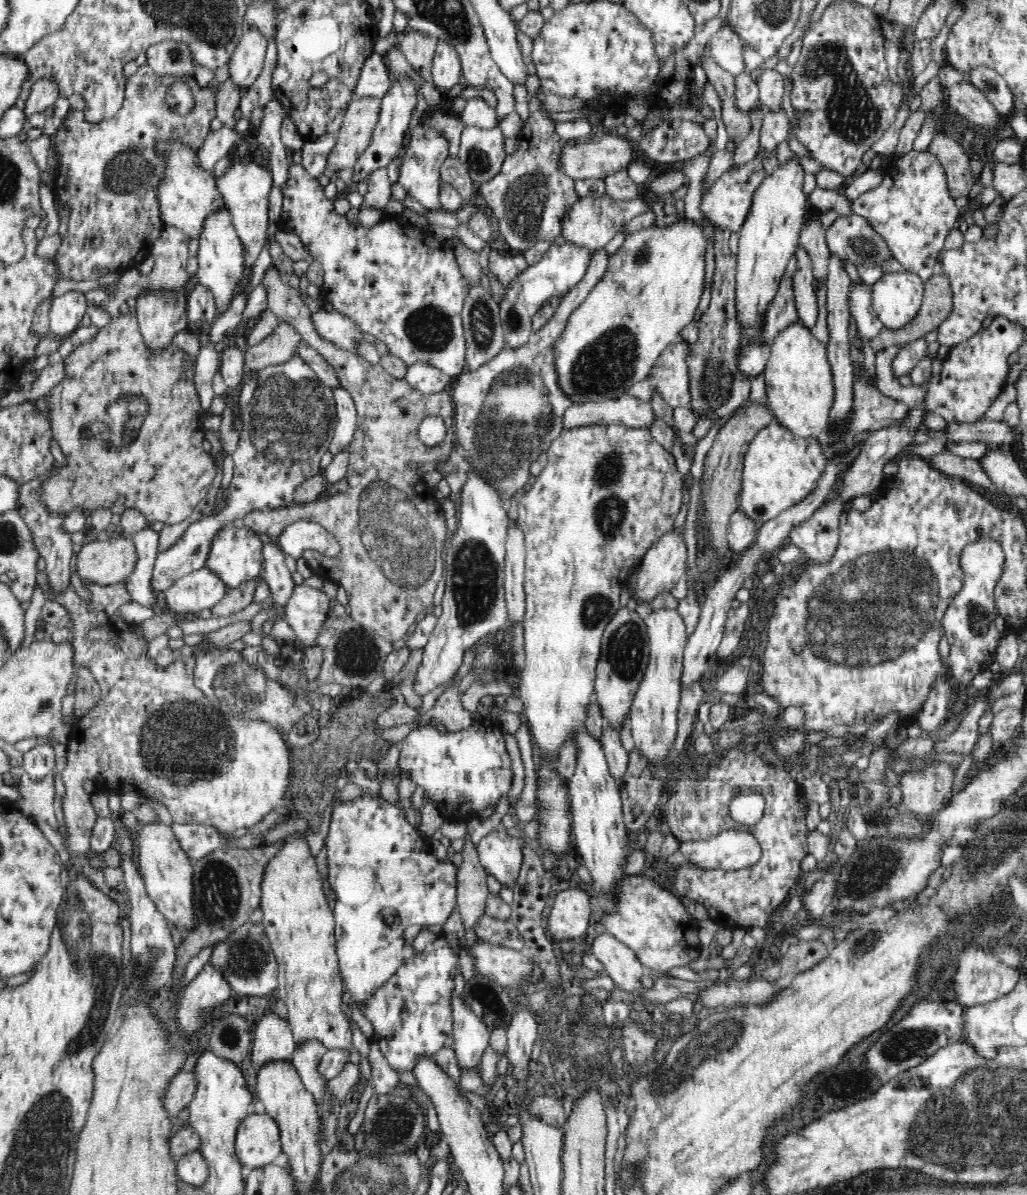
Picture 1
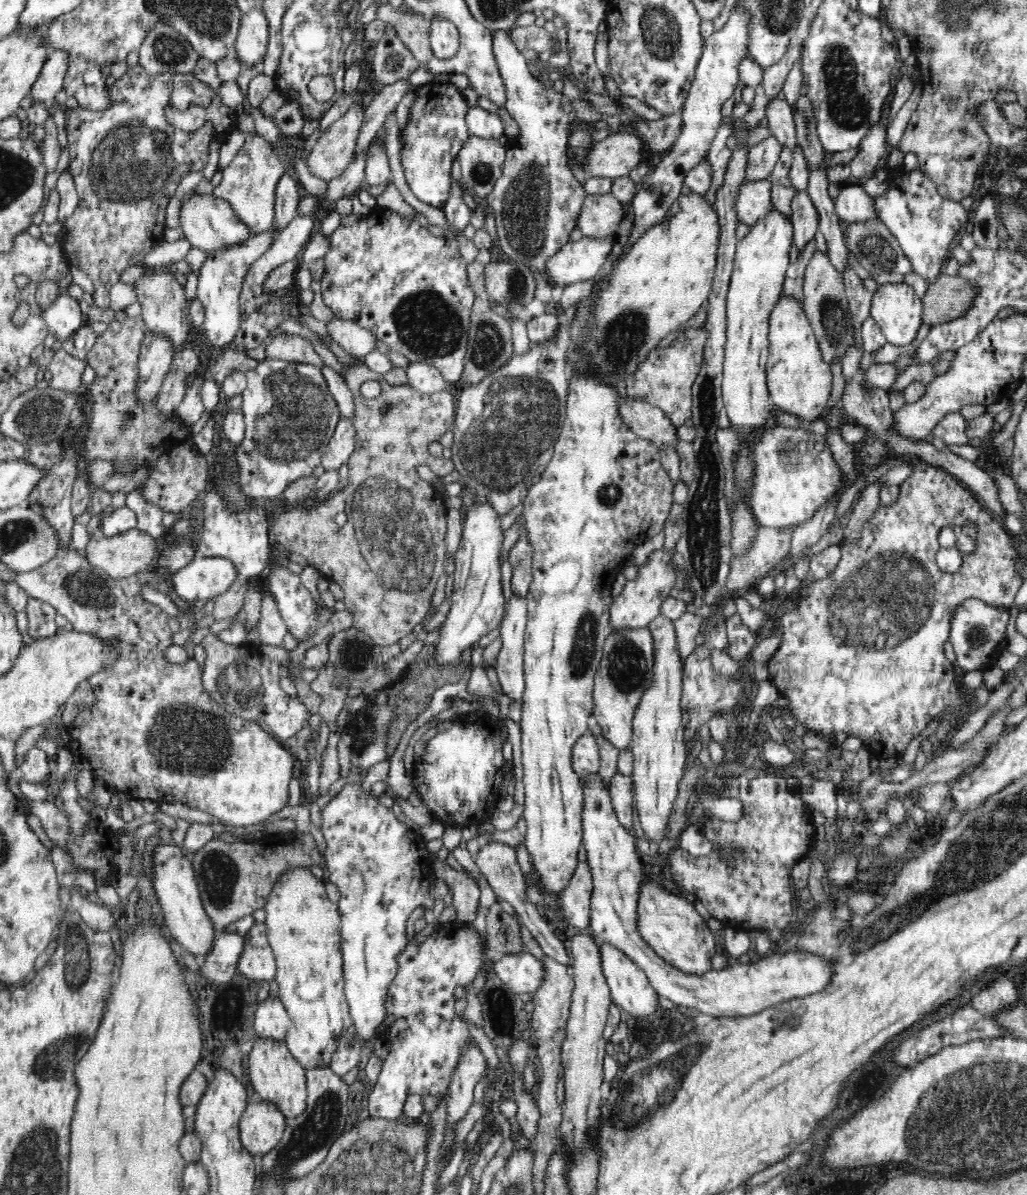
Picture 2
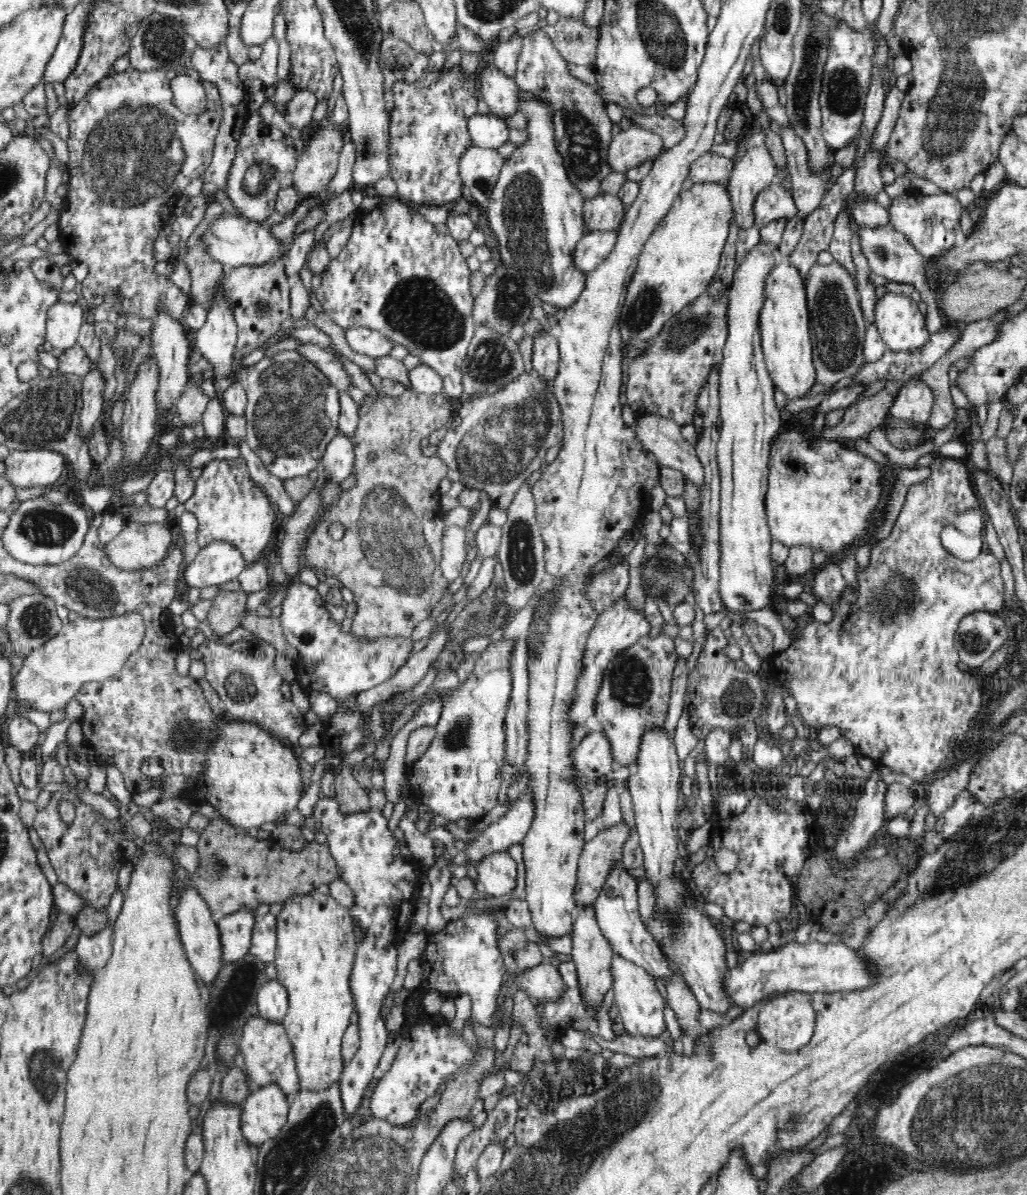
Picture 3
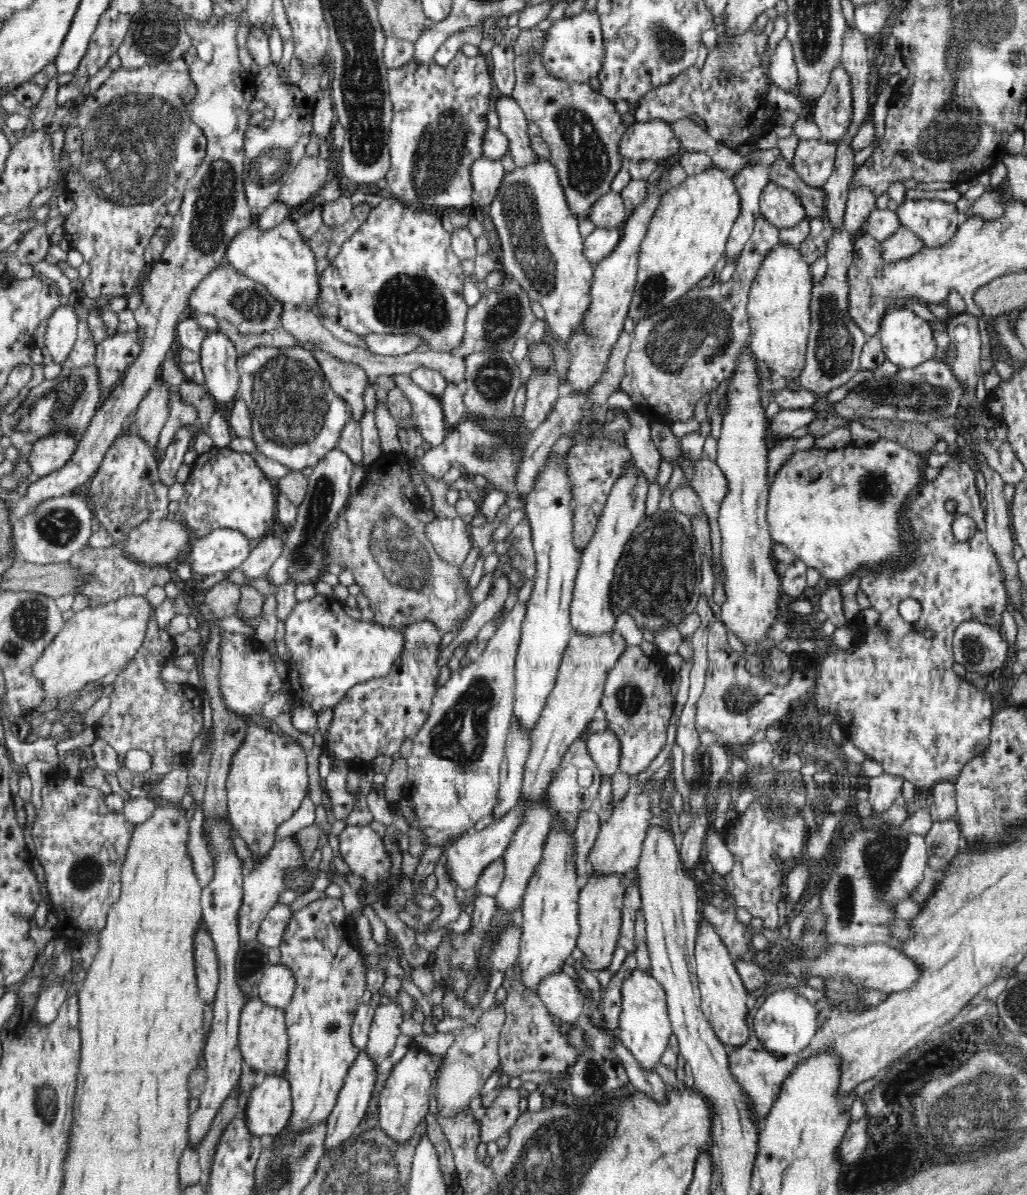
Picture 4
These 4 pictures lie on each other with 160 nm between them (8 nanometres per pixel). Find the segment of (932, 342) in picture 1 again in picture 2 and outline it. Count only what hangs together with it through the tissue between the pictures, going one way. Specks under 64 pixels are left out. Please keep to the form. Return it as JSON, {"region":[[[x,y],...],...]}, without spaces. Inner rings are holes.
{"region":[[[940,274],[928,284],[922,299],[922,324],[932,327],[960,318],[966,310],[970,310],[976,290],[978,287],[958,274]],[[886,342],[880,350],[876,353],[868,354],[867,352],[860,358],[860,369],[865,371],[868,367],[876,363],[892,363],[894,368],[898,368],[898,372],[902,372],[909,365],[923,365],[924,362],[916,364],[916,361],[912,358],[915,353],[915,346],[908,344],[908,346],[894,346],[890,342]]]}

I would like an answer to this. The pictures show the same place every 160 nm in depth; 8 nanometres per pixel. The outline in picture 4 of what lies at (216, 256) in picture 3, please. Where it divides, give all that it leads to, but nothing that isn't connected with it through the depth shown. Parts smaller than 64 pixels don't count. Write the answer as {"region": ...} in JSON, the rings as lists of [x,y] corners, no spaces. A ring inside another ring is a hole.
{"region":[[[291,218],[284,219],[270,230],[262,230],[256,225],[240,230],[226,250],[229,266],[263,284],[268,292],[286,307],[317,306],[320,285],[316,272],[316,258],[309,241],[298,233],[298,225]]]}

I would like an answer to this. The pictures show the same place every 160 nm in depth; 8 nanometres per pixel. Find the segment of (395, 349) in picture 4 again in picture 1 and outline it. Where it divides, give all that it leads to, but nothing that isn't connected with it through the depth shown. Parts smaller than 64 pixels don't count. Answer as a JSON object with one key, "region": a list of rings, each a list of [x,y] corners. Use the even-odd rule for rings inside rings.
{"region":[[[321,308],[312,313],[310,320],[320,337],[344,350],[354,353],[358,342],[363,340],[363,332],[356,322],[336,310],[328,312]]]}

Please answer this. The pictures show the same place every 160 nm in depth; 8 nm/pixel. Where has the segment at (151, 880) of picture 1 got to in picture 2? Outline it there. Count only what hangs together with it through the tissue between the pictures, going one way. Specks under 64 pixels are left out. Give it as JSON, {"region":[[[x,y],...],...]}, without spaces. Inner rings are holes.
{"region":[[[163,842],[153,854],[153,887],[164,913],[164,926],[168,927],[178,950],[188,951],[200,963],[211,952],[216,933],[204,909],[191,862],[181,846]]]}

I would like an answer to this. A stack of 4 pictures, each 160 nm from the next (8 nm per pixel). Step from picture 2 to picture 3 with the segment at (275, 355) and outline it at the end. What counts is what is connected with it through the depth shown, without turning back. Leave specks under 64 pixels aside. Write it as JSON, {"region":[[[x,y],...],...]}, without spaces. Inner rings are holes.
{"region":[[[301,343],[296,349],[300,355],[314,363],[329,379],[329,381],[342,392],[348,391],[352,379],[344,369],[342,361],[338,361],[334,353],[323,349],[314,343]]]}

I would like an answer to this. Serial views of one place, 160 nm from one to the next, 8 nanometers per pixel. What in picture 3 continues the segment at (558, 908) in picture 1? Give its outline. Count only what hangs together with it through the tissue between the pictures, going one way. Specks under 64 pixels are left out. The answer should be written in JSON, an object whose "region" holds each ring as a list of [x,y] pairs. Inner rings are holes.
{"region":[[[622,819],[618,824],[601,830],[592,840],[585,842],[574,886],[576,908],[594,904],[608,878],[608,872],[622,858],[622,848],[630,836],[630,828]]]}

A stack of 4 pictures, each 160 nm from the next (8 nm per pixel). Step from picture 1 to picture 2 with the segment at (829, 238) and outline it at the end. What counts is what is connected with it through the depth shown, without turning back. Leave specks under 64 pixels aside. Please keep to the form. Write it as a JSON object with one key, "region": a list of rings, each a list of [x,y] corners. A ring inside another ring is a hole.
{"region":[[[879,218],[847,223],[845,237],[848,250],[855,254],[858,262],[871,274],[886,272],[905,275],[914,272],[896,237]]]}

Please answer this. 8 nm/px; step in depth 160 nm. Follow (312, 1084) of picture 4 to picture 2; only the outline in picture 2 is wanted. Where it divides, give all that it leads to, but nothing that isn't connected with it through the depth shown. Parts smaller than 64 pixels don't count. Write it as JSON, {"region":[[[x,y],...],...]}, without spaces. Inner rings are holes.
{"region":[[[293,867],[280,874],[264,906],[267,938],[277,967],[275,980],[280,988],[279,1000],[284,1004],[290,1020],[285,1042],[305,1070],[314,1066],[329,1066],[339,1038],[353,1025],[344,991],[340,911],[338,903],[328,899],[324,886],[322,879],[314,877],[310,869]]]}

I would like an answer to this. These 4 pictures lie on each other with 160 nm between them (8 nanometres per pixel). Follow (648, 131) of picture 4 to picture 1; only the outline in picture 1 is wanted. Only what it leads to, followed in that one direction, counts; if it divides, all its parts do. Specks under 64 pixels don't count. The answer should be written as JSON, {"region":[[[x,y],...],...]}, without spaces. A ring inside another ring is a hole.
{"region":[[[605,135],[600,140],[585,139],[564,146],[557,168],[574,180],[604,179],[614,171],[627,170],[634,161],[635,144],[624,137]]]}

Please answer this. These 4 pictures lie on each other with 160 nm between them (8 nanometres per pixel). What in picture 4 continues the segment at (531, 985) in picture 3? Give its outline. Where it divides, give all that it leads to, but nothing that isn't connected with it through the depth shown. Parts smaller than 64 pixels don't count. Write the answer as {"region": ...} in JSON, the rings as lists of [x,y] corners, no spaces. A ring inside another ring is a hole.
{"region":[[[564,972],[548,976],[537,994],[557,1023],[576,1023],[584,1012],[585,997],[577,982]]]}

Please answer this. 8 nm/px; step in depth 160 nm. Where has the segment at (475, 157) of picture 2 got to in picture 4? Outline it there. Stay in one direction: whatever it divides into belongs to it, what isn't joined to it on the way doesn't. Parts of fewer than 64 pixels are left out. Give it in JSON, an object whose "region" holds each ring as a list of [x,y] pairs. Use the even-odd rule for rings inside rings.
{"region":[[[480,156],[472,165],[470,174],[473,186],[471,194],[473,202],[480,204],[480,206],[490,205],[492,200],[496,198],[496,193],[505,176],[500,160],[494,161]]]}

